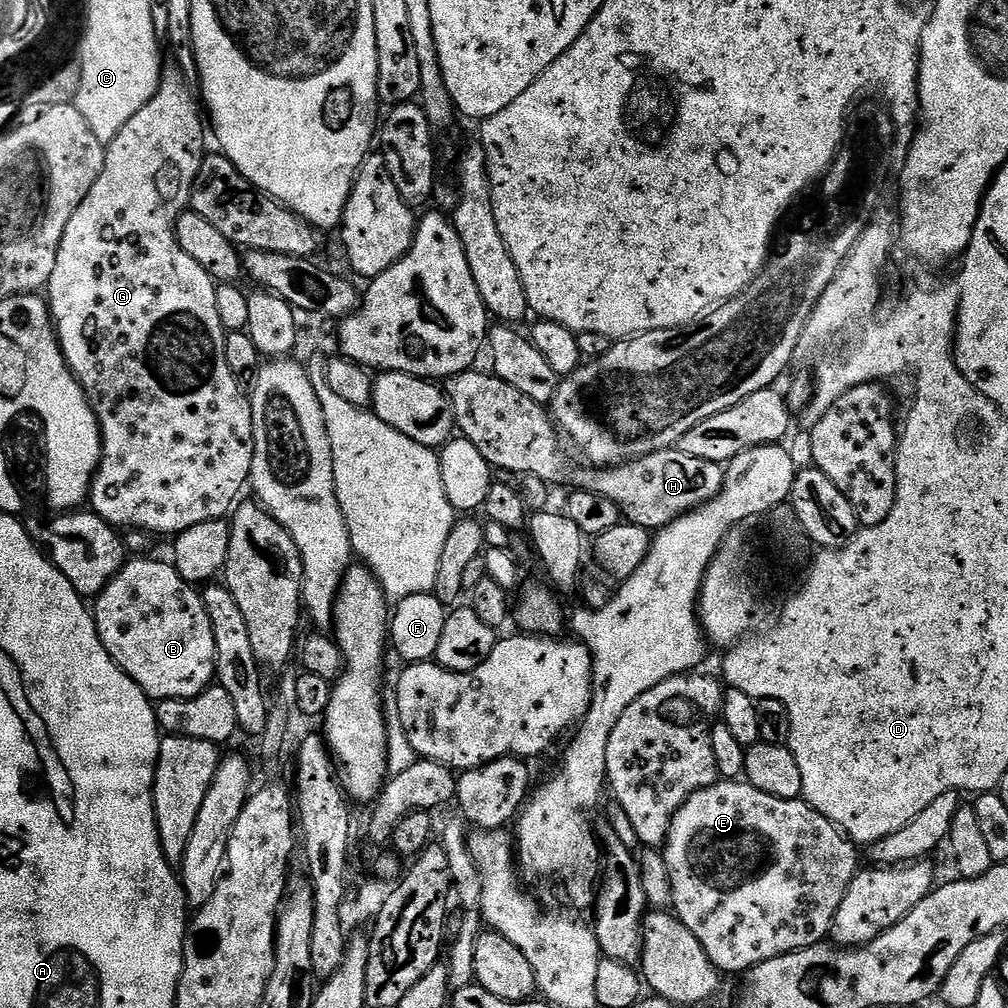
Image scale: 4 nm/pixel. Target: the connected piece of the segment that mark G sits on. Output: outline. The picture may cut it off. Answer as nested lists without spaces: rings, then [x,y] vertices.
[[[175,66],[165,67],[160,74],[160,85],[154,94],[154,98],[150,98],[150,102],[146,102],[146,106],[142,106],[142,110],[138,110],[138,114],[134,114],[134,118],[130,118],[130,122],[126,122],[126,126],[122,126],[122,130],[118,130],[118,134],[106,145],[104,154],[104,165],[102,166],[102,174],[98,174],[98,182],[94,182],[94,186],[90,186],[90,194],[86,194],[86,198],[82,198],[82,202],[78,206],[78,210],[74,210],[74,218],[70,218],[70,222],[66,222],[66,234],[62,234],[62,242],[58,246],[58,258],[54,262],[54,274],[50,274],[48,286],[46,289],[46,303],[48,311],[51,315],[54,325],[56,338],[59,341],[60,353],[64,356],[64,363],[68,365],[72,375],[75,376],[80,384],[81,390],[84,391],[84,397],[88,400],[88,405],[94,410],[96,420],[100,424],[100,465],[96,468],[96,474],[92,478],[92,487],[90,489],[90,508],[96,515],[103,518],[107,524],[111,524],[120,530],[143,530],[149,534],[157,534],[161,532],[169,538],[175,537],[177,534],[190,530],[190,526],[198,526],[198,522],[210,522],[211,520],[225,519],[233,511],[234,505],[237,503],[239,494],[243,488],[249,483],[252,475],[252,463],[254,462],[254,430],[252,429],[252,406],[247,395],[242,393],[242,385],[236,381],[235,374],[230,370],[230,366],[226,366],[226,354],[224,353],[225,330],[222,322],[218,318],[218,305],[216,302],[216,286],[217,281],[213,280],[210,274],[206,274],[206,270],[202,270],[202,266],[198,266],[198,262],[194,262],[194,258],[190,258],[182,250],[182,246],[178,246],[178,238],[176,237],[176,223],[182,213],[191,205],[192,187],[196,181],[198,170],[202,166],[206,149],[204,149],[204,124],[206,128],[206,120],[202,115],[201,105],[192,97],[189,81],[185,80],[184,75],[180,73],[180,69]]]

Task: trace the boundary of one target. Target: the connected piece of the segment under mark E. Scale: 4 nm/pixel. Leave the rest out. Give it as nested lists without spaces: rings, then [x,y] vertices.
[[[720,778],[708,788],[690,794],[690,798],[686,798],[686,802],[676,811],[670,822],[668,836],[662,845],[663,852],[664,872],[670,878],[672,887],[671,911],[684,923],[686,930],[690,930],[694,938],[698,938],[698,942],[702,944],[702,950],[706,950],[706,958],[721,974],[727,974],[727,972],[744,974],[756,964],[766,962],[770,958],[778,958],[782,954],[790,954],[794,950],[802,950],[827,941],[832,931],[834,914],[838,914],[838,906],[842,906],[842,898],[846,898],[846,890],[858,871],[857,845],[853,844],[835,824],[830,823],[822,814],[818,814],[818,810],[805,804],[803,799],[783,800],[774,798],[770,794],[762,794],[762,790],[750,786],[743,779]]]

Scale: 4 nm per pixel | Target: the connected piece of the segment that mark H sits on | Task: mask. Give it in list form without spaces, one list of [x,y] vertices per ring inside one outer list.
[[[678,450],[655,452],[637,460],[628,460],[625,464],[587,467],[573,474],[575,487],[610,498],[627,523],[649,530],[665,528],[679,516],[701,508],[724,488],[724,468],[721,465],[706,462],[706,458],[690,458],[690,454]]]

